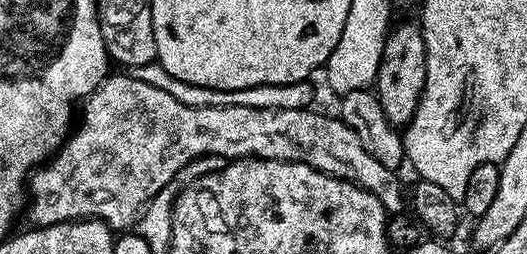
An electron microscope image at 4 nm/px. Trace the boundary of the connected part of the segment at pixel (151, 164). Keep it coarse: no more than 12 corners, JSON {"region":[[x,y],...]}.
{"region":[[129,73],[28,180],[34,226],[130,228],[191,161],[285,160],[255,106]]}

